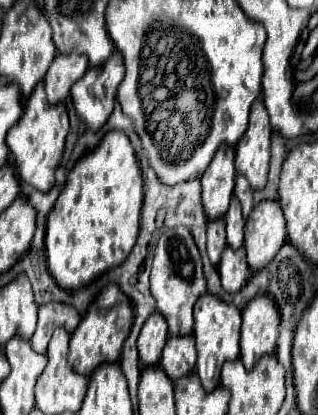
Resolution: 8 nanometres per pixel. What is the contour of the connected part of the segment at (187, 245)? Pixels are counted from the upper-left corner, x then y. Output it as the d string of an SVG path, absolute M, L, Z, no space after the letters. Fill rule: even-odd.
M172 227L160 235L152 259L150 293L156 299L156 311L162 313L162 317L168 323L170 337L190 335L194 329L194 317L192 317L194 303L208 293L208 287L198 247L186 227Z

